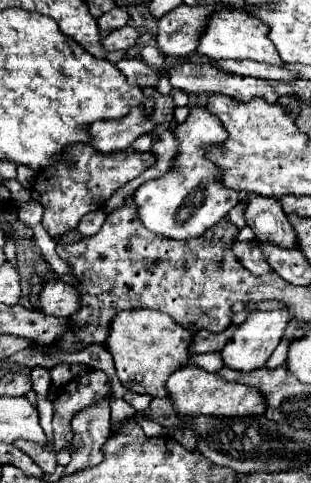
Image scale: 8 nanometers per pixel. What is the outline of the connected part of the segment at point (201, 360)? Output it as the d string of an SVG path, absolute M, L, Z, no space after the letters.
M220 351L215 353L194 354L190 356L187 365L194 364L209 372L215 372L225 367Z

